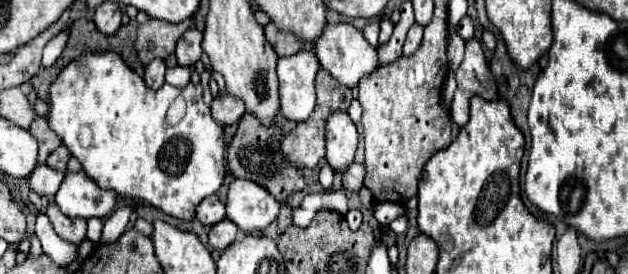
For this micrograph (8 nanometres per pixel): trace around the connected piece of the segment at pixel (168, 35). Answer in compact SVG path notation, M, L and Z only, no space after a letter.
M151 18L145 24L141 24L135 36L135 52L141 64L147 66L153 58L167 58L169 54L173 54L177 40L193 24L193 18L179 24L169 24Z

